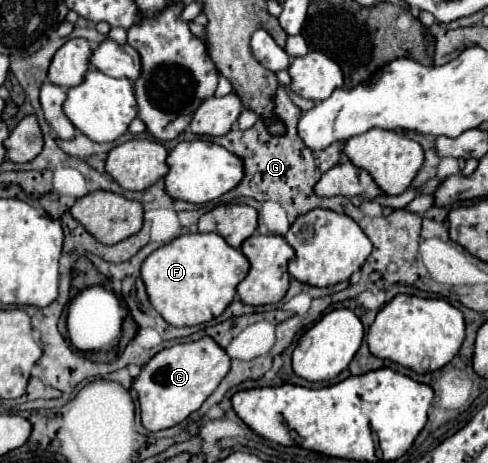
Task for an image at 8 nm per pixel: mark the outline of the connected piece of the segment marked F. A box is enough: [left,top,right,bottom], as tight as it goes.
[141,233,249,327]

